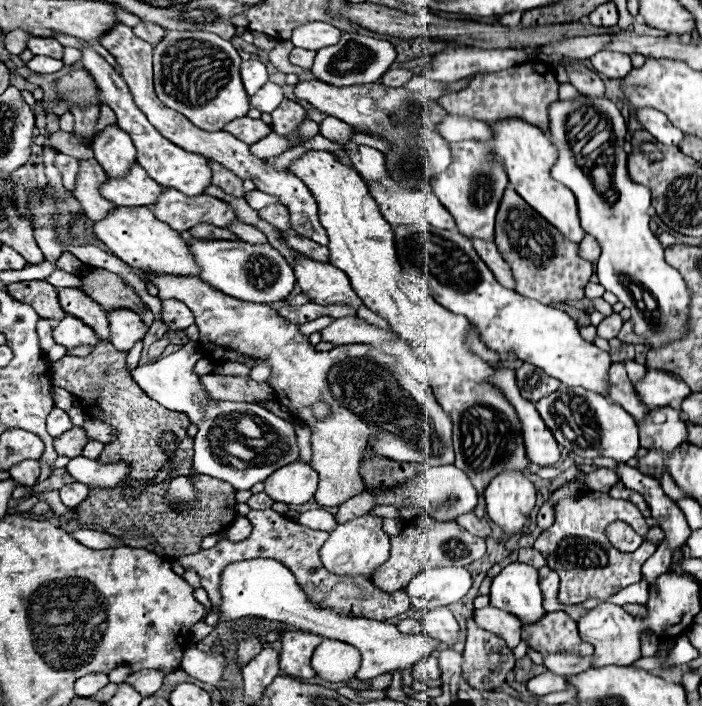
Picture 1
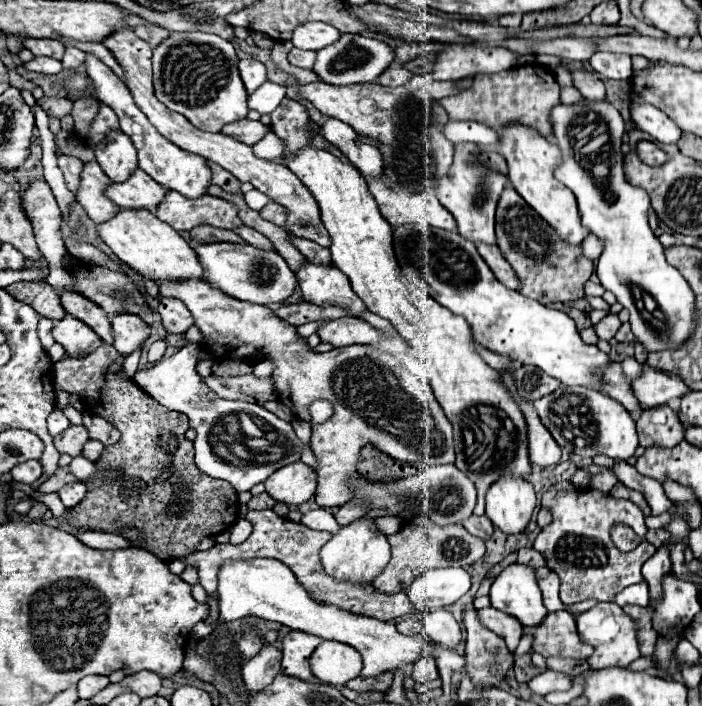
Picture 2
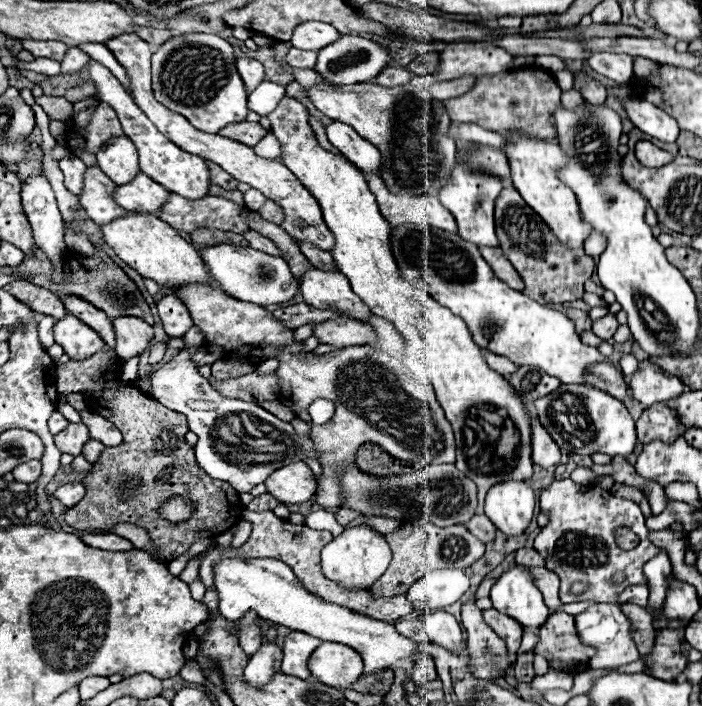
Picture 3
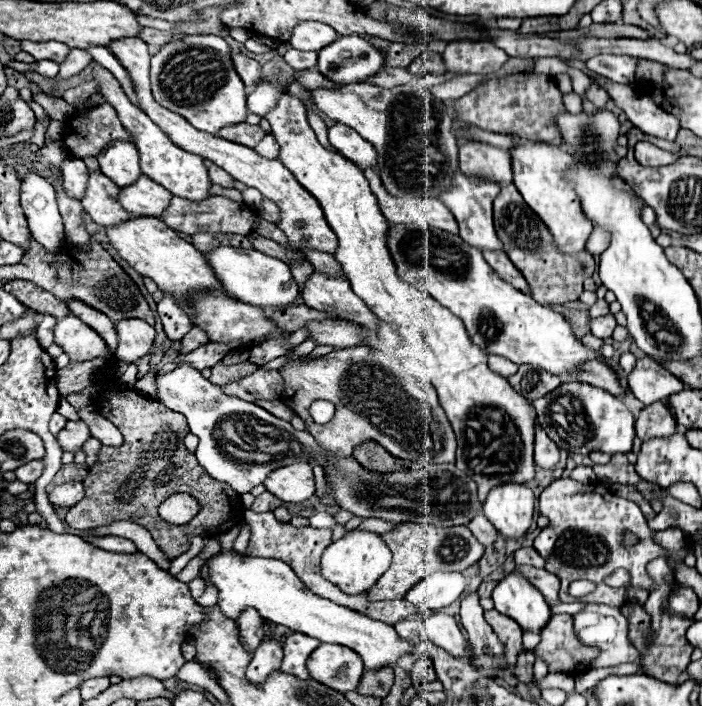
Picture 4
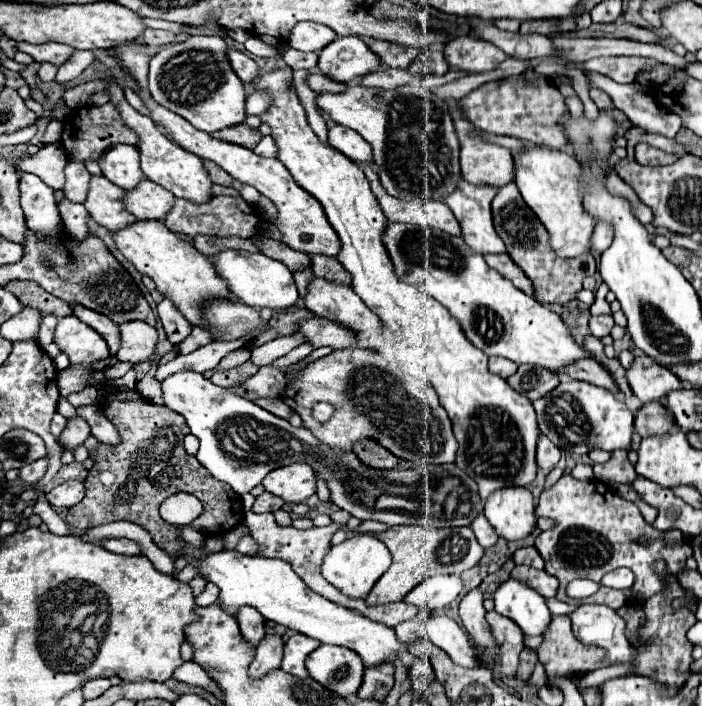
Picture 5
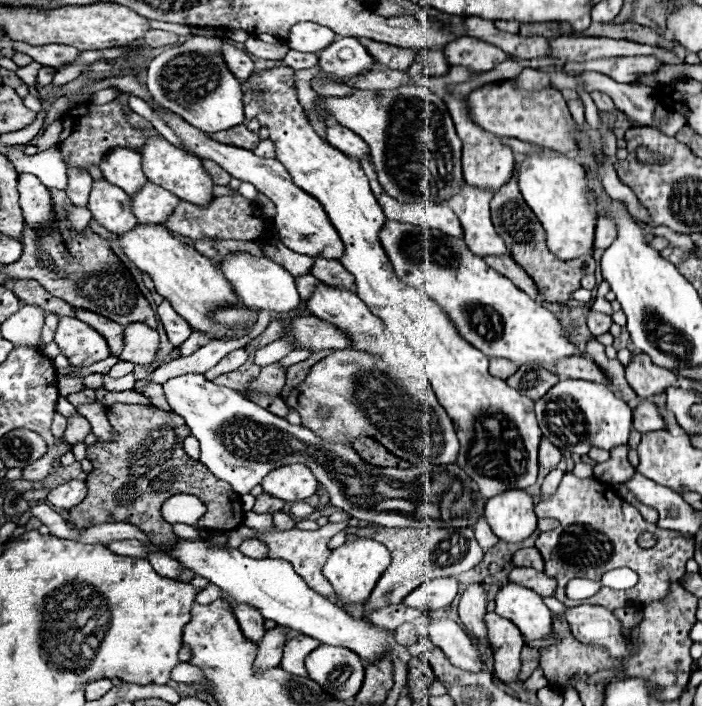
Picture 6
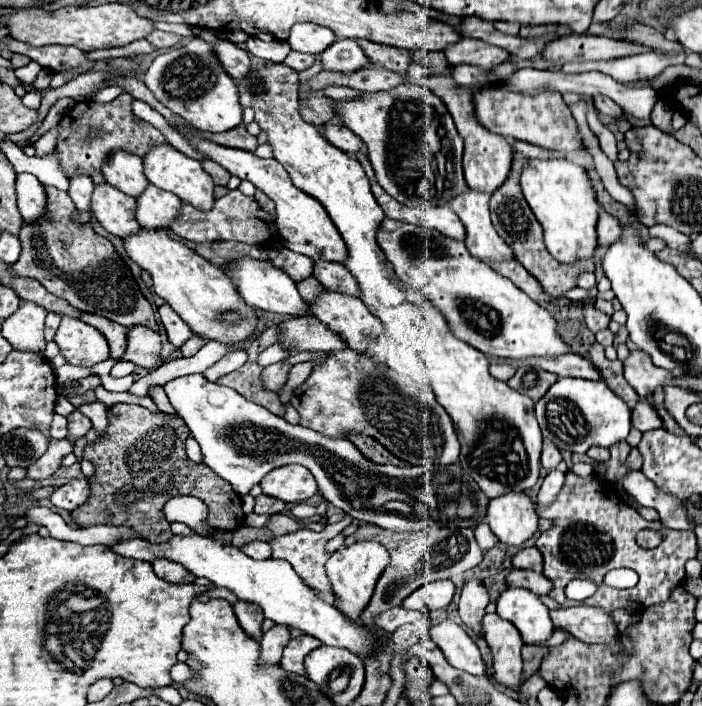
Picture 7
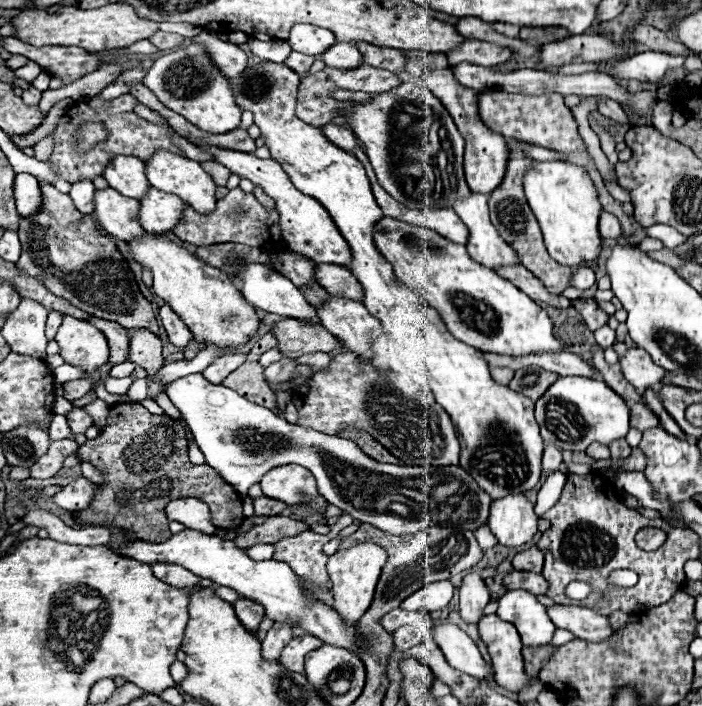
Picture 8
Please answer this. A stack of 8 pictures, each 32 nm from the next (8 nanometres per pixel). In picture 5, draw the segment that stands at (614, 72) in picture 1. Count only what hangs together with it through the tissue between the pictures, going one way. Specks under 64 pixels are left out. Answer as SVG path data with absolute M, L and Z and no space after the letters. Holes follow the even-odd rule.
M598 56L592 58L588 62L584 62L584 70L590 72L598 72L604 74L608 78L612 78L614 82L620 84L630 84L636 80L636 74L646 68L652 66L656 60L650 58L638 58L638 56Z

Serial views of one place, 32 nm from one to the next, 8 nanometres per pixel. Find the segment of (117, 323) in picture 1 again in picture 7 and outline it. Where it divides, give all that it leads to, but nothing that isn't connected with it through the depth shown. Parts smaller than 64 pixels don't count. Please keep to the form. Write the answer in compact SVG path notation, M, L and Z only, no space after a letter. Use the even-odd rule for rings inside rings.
M132 326L126 334L126 352L122 360L134 362L148 370L156 370L160 360L160 336L146 326Z

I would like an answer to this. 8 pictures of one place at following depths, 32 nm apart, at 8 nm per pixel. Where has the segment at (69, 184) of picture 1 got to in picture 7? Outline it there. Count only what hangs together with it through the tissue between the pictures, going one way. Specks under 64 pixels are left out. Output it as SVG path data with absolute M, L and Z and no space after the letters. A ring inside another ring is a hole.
M72 176L68 196L74 200L76 208L90 210L90 192L94 190L94 182L90 176Z

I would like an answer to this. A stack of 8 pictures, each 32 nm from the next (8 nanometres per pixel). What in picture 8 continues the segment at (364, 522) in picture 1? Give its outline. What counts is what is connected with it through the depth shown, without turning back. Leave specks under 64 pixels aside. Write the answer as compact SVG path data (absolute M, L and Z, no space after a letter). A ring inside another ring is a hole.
M360 542L352 548L338 550L328 558L328 576L332 582L332 594L334 594L334 608L346 620L346 624L358 624L362 614L366 612L366 606L370 606L370 600L374 596L374 588L378 582L378 576L386 564L386 550L372 542Z

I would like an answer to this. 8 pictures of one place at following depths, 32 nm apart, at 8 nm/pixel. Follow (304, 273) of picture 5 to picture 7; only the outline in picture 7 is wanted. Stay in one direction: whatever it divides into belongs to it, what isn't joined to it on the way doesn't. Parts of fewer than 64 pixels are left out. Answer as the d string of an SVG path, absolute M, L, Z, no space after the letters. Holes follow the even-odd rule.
M310 276L310 278L302 280L302 282L298 282L298 292L300 292L304 302L310 302L320 292L320 282L314 276Z

